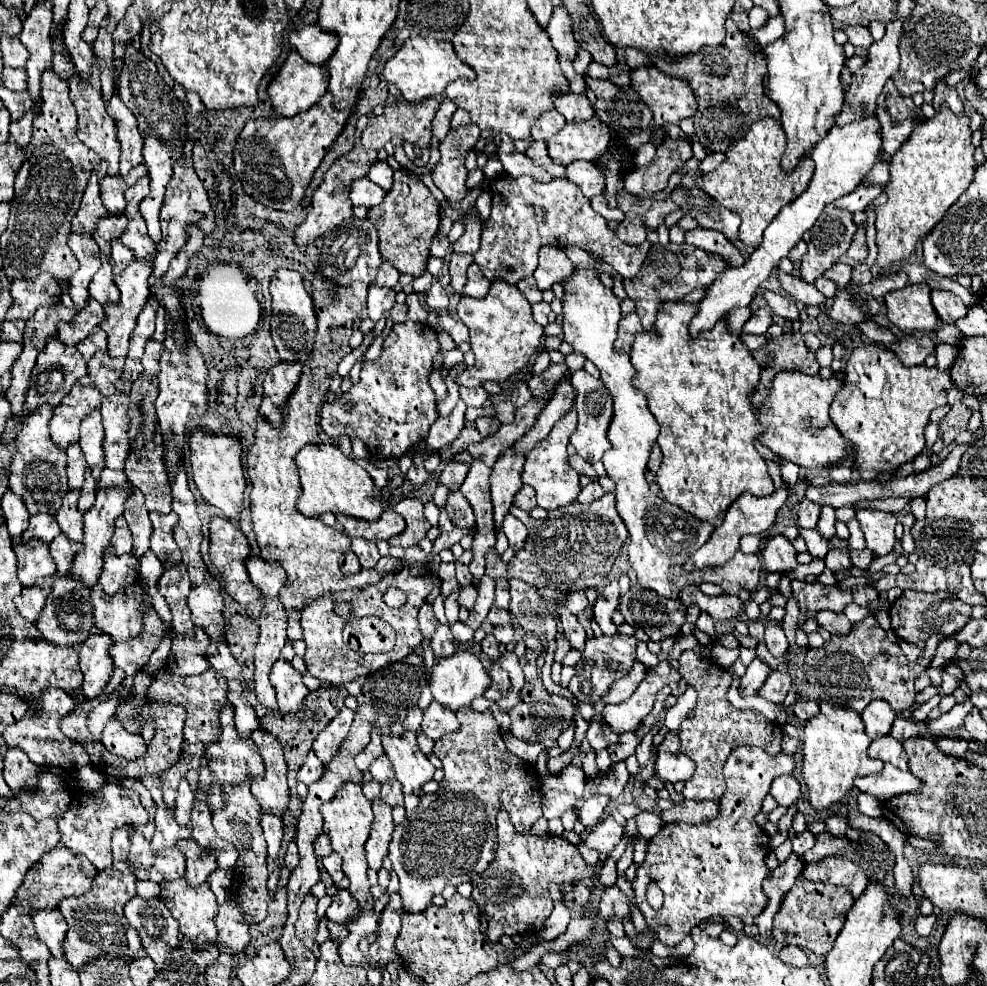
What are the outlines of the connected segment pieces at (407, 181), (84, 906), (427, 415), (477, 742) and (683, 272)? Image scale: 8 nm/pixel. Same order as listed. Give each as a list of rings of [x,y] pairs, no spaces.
[[[396,171],[392,189],[386,193],[384,201],[378,207],[372,207],[368,211],[366,217],[378,231],[378,249],[382,259],[392,263],[400,273],[414,277],[424,275],[430,257],[430,243],[438,233],[440,223],[440,205],[430,189],[418,177],[408,177],[406,173]]]
[[[120,827],[114,831],[112,837],[112,851],[114,851],[114,865],[110,869],[98,871],[92,879],[92,889],[80,897],[64,899],[58,909],[68,923],[68,933],[64,939],[64,953],[72,969],[80,969],[90,959],[100,955],[110,957],[116,955],[120,959],[132,959],[132,955],[142,947],[140,939],[136,937],[136,929],[128,925],[128,919],[122,913],[124,903],[128,903],[136,895],[136,877],[128,869],[128,835],[132,827]]]
[[[406,319],[404,323],[394,325],[384,339],[382,355],[376,361],[366,361],[362,365],[360,381],[346,393],[346,399],[354,401],[356,407],[352,411],[342,411],[346,399],[326,401],[320,411],[320,427],[330,433],[332,441],[346,435],[350,441],[364,441],[372,455],[402,457],[410,447],[428,437],[430,425],[438,419],[436,397],[428,383],[432,359],[438,349],[436,331],[426,323]]]
[[[470,707],[456,711],[460,729],[448,737],[442,737],[434,745],[434,755],[442,761],[444,779],[432,795],[424,795],[414,813],[406,815],[406,821],[396,825],[390,841],[390,853],[394,871],[400,877],[400,895],[404,911],[420,913],[424,911],[436,893],[442,893],[446,885],[460,885],[470,881],[474,875],[482,873],[494,857],[496,851],[496,813],[506,809],[514,826],[520,833],[529,833],[536,819],[542,817],[540,807],[540,779],[532,765],[526,765],[520,757],[512,755],[502,739],[500,727],[490,709],[478,713]]]
[[[656,243],[650,247],[648,257],[644,265],[640,267],[640,273],[634,279],[624,279],[624,289],[628,297],[636,303],[636,313],[642,319],[642,325],[646,331],[654,327],[654,319],[658,313],[658,305],[662,301],[680,301],[686,297],[692,289],[712,285],[712,281],[726,269],[728,265],[720,261],[720,257],[706,253],[702,249],[696,249],[694,245],[688,243]]]

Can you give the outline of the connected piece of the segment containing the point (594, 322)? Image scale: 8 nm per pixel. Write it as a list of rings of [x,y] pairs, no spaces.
[[[574,265],[572,275],[564,279],[562,303],[564,341],[568,341],[574,351],[582,353],[598,367],[600,379],[604,381],[614,399],[614,417],[608,429],[612,449],[604,453],[602,463],[606,467],[608,477],[616,481],[616,507],[630,533],[628,557],[632,569],[638,575],[638,583],[646,589],[654,589],[662,597],[678,597],[678,593],[686,585],[700,585],[704,581],[720,585],[730,595],[738,595],[742,589],[756,589],[756,581],[760,581],[758,555],[736,553],[732,561],[720,565],[718,569],[702,569],[690,573],[682,569],[684,563],[692,557],[692,553],[706,543],[706,539],[714,531],[714,525],[692,517],[684,509],[668,503],[666,499],[650,493],[648,489],[644,471],[650,457],[650,447],[656,443],[658,437],[658,423],[654,415],[646,409],[644,393],[634,389],[634,369],[630,357],[614,351],[616,329],[618,321],[622,319],[620,301],[616,299],[612,289],[602,285],[596,269]]]

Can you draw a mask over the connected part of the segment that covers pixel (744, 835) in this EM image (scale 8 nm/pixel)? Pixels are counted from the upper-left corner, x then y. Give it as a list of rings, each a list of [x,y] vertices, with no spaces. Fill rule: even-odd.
[[[748,745],[734,749],[724,763],[728,787],[724,797],[720,797],[720,815],[696,825],[668,823],[648,841],[646,859],[636,871],[632,889],[638,909],[664,945],[674,947],[706,917],[740,917],[744,913],[756,917],[764,911],[768,899],[762,893],[762,881],[770,873],[764,863],[770,839],[756,825],[754,817],[762,809],[772,779],[778,773],[792,773],[794,767],[794,755],[768,755],[764,749]],[[650,879],[656,879],[664,891],[664,905],[660,909],[652,909],[646,901]]]

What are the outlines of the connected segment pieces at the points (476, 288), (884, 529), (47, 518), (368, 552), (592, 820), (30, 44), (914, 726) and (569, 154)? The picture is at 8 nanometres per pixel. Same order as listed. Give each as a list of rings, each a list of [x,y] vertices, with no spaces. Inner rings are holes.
[[[472,263],[468,267],[468,283],[464,287],[464,295],[470,295],[470,297],[478,297],[482,299],[490,289],[490,281],[482,275],[482,271],[478,269],[476,263]]]
[[[862,509],[856,513],[860,527],[866,535],[866,547],[874,553],[874,557],[884,557],[892,551],[894,547],[894,527],[896,527],[896,517],[892,513],[882,513],[882,511],[872,511],[872,509]]]
[[[38,513],[38,515],[30,515],[30,527],[24,531],[24,541],[30,539],[42,539],[46,543],[50,543],[56,535],[60,533],[60,527],[54,519],[54,515],[48,513]]]
[[[350,539],[350,541],[352,541],[352,551],[360,559],[360,565],[364,569],[376,567],[376,563],[380,559],[380,553],[376,549],[376,543],[370,543],[370,541],[364,541],[364,539]]]
[[[594,795],[594,797],[590,797],[588,801],[584,801],[584,803],[580,805],[580,809],[578,809],[578,819],[580,819],[580,823],[582,823],[584,827],[594,827],[594,825],[602,819],[604,809],[606,809],[608,803],[610,803],[610,799],[604,797],[604,795]]]
[[[38,3],[28,19],[24,19],[24,29],[20,33],[20,41],[30,51],[30,59],[26,63],[28,73],[28,93],[36,107],[40,105],[40,79],[42,73],[52,65],[52,41],[50,41],[50,27],[52,27],[52,5]]]
[[[896,719],[894,725],[892,725],[892,731],[890,735],[898,741],[906,741],[906,739],[914,739],[922,733],[922,725],[924,723],[914,723],[914,721],[908,721],[908,719]]]
[[[592,117],[588,121],[570,121],[548,141],[548,153],[550,153],[552,161],[558,165],[570,165],[576,159],[596,161],[596,157],[608,149],[610,139],[612,139],[610,129],[596,117]]]

